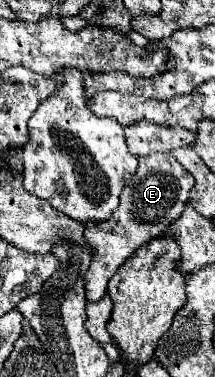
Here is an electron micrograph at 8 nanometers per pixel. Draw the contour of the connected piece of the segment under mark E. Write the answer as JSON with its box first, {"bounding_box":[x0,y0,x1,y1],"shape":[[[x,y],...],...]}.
{"bounding_box":[84,152,194,302],"shape":[[[168,152],[168,154],[152,154],[138,160],[136,176],[128,190],[122,190],[120,204],[112,212],[108,220],[86,224],[84,226],[84,240],[92,248],[92,262],[84,278],[86,300],[98,302],[106,296],[106,284],[116,274],[120,264],[132,256],[132,252],[146,244],[152,238],[158,238],[168,226],[182,216],[184,206],[188,204],[188,194],[194,186],[192,174]]]}

